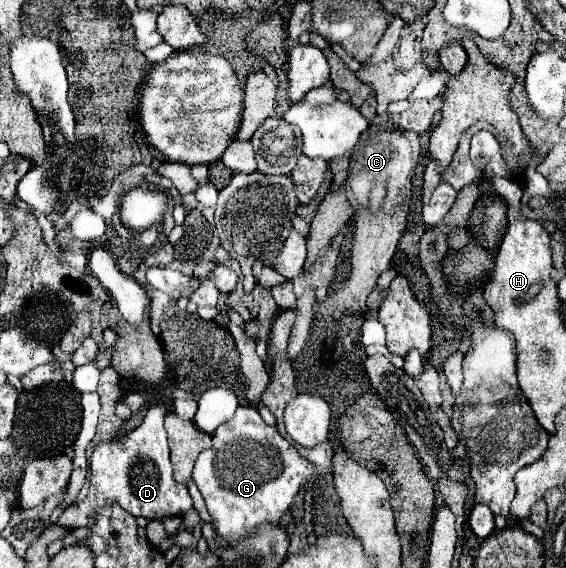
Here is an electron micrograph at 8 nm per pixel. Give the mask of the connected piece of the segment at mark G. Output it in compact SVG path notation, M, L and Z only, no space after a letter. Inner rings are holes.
M240 406L228 422L216 428L212 440L212 448L196 458L192 480L206 500L216 532L230 542L238 542L264 522L278 524L300 486L314 474L314 466L280 436L276 426L268 426L254 406Z

